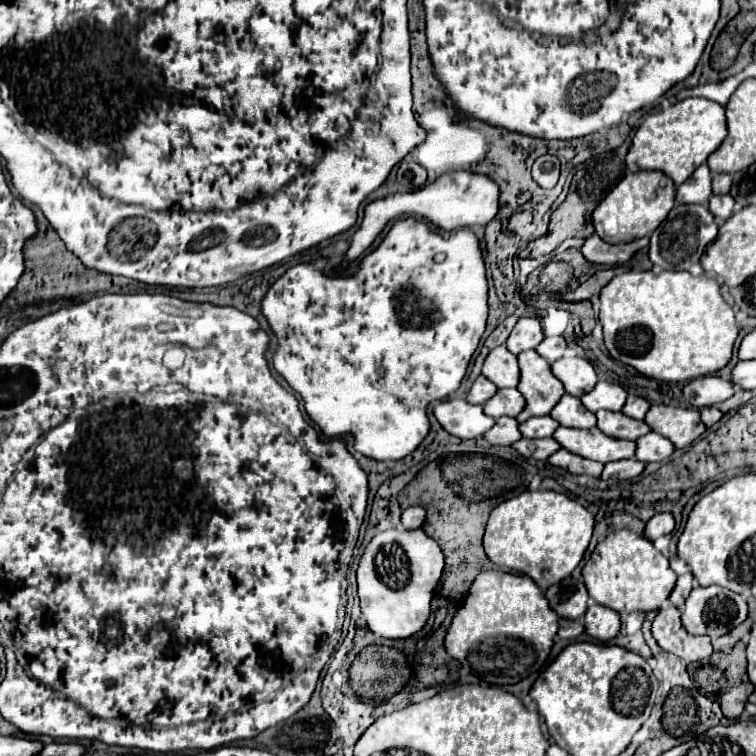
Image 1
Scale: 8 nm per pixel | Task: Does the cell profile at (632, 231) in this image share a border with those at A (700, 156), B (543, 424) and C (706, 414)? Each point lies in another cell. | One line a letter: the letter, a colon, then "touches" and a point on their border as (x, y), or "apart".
A: touches (656, 170)
B: apart
C: apart

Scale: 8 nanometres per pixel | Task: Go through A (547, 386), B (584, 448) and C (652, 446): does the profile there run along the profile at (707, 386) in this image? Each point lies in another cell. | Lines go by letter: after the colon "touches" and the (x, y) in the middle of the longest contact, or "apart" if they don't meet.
A: apart
B: apart
C: apart

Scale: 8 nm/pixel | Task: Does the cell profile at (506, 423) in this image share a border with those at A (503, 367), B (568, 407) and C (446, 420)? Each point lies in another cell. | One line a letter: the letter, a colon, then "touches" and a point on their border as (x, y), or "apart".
A: apart
B: apart
C: touches (488, 429)

